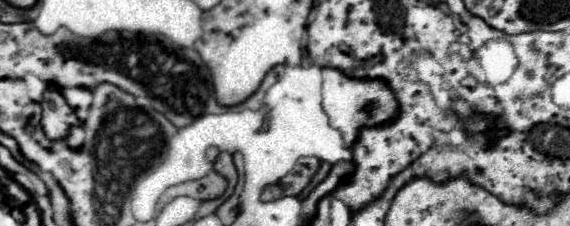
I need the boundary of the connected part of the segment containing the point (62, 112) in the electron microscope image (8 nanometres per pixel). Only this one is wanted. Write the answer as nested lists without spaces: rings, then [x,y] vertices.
[[[49,87],[45,91],[45,103],[41,107],[43,107],[41,125],[43,125],[45,135],[51,141],[65,139],[69,135],[71,127],[81,125],[81,121],[77,119],[75,111],[67,105],[63,95],[57,89],[53,89],[53,87]]]

